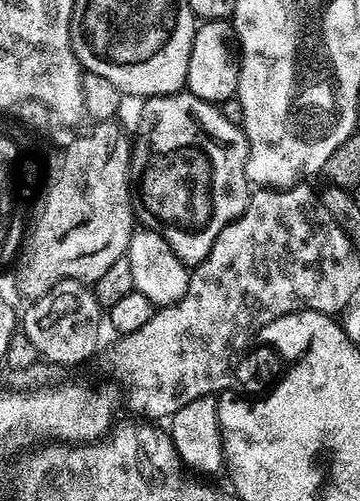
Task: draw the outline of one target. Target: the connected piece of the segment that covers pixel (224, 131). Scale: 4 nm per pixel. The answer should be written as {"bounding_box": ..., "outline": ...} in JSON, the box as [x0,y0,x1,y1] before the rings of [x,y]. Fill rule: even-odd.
{"bounding_box":[130,89,252,265],"outline":[[[183,89],[177,91],[174,95],[152,95],[145,100],[143,105],[143,115],[140,117],[139,127],[136,132],[136,138],[132,143],[132,154],[130,157],[130,178],[132,180],[132,198],[134,200],[134,214],[137,222],[143,228],[159,231],[166,237],[169,243],[174,246],[174,252],[182,258],[182,262],[187,265],[197,265],[208,257],[216,237],[220,237],[223,229],[234,219],[238,219],[244,213],[244,209],[250,203],[252,194],[252,184],[250,178],[246,175],[246,163],[250,157],[250,146],[246,140],[246,132],[241,126],[228,117],[224,117],[221,106],[204,101],[200,97],[191,95],[189,91]]]}

